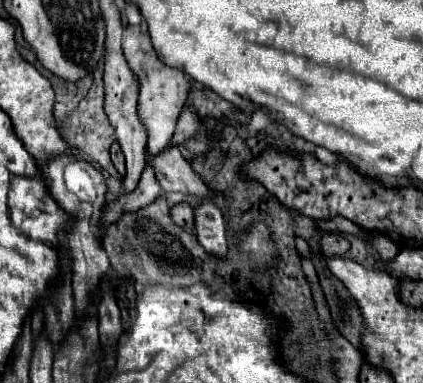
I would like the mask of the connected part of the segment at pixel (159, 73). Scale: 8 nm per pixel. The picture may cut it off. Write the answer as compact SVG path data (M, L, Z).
M140 25L124 29L122 49L124 49L124 57L128 61L130 71L138 79L138 117L140 117L140 123L144 125L144 129L148 133L146 149L150 155L160 155L162 151L170 149L170 145L172 145L176 121L178 121L178 115L184 107L184 99L186 99L188 89L190 89L188 79L184 77L182 71L166 67L158 59L148 35L142 33Z

